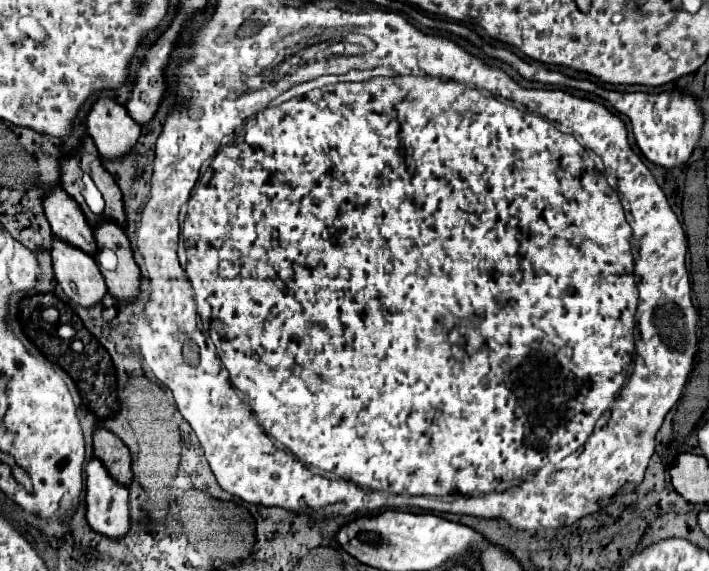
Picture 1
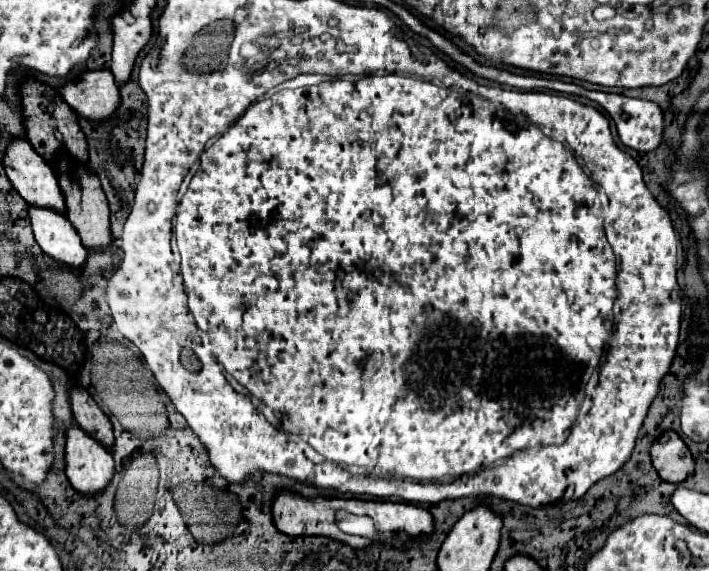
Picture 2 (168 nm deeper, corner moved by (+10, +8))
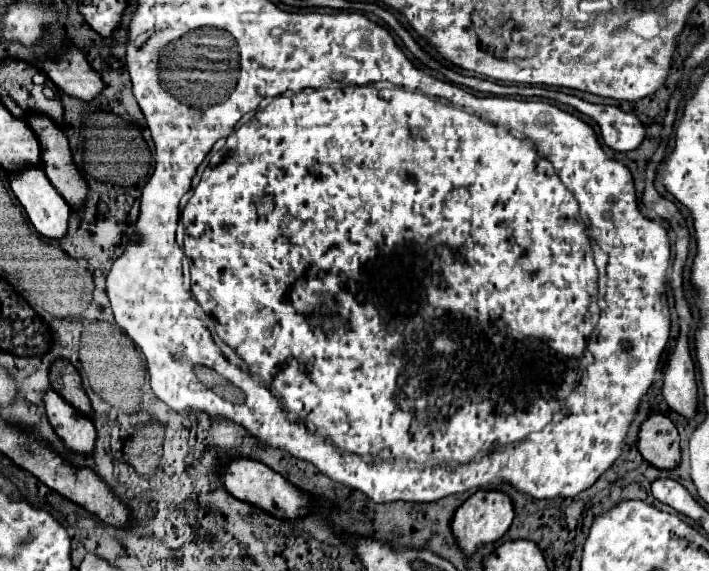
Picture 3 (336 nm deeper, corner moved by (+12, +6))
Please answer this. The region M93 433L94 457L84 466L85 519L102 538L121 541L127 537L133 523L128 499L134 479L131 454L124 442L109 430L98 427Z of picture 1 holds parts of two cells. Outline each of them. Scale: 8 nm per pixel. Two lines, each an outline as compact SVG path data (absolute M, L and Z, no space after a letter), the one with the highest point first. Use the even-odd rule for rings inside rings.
M102 427L93 433L93 456L100 460L116 483L131 488L134 468L131 467L131 454L124 442Z
M96 457L89 460L84 466L84 492L86 496L84 515L93 532L112 541L121 541L127 537L133 523L130 518L129 489L129 487L116 483L116 480L110 477L104 465Z

